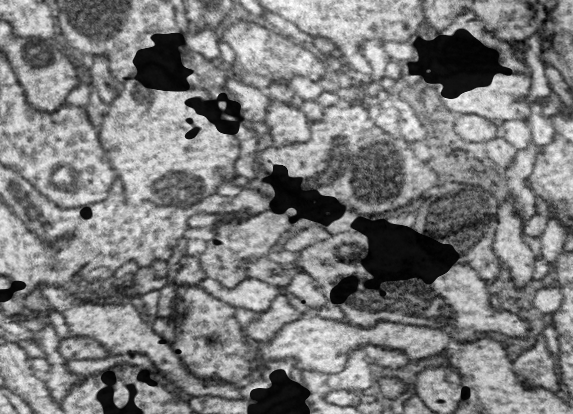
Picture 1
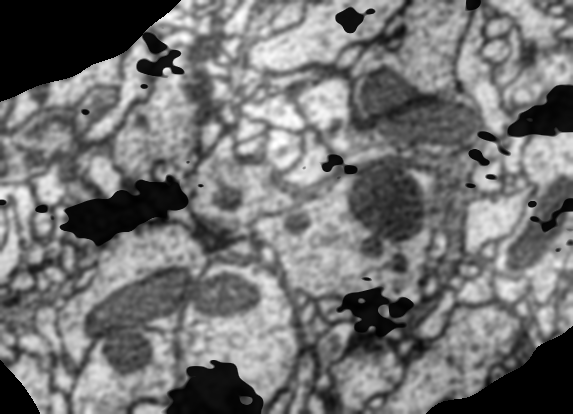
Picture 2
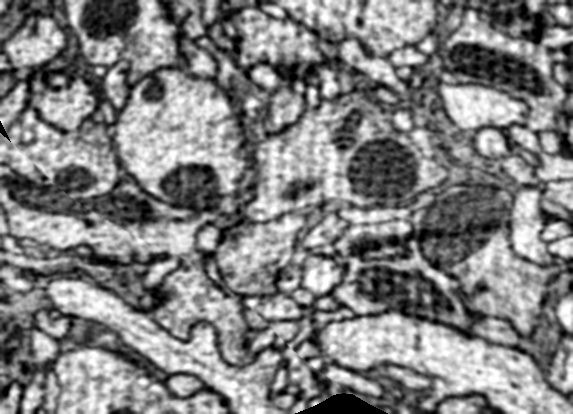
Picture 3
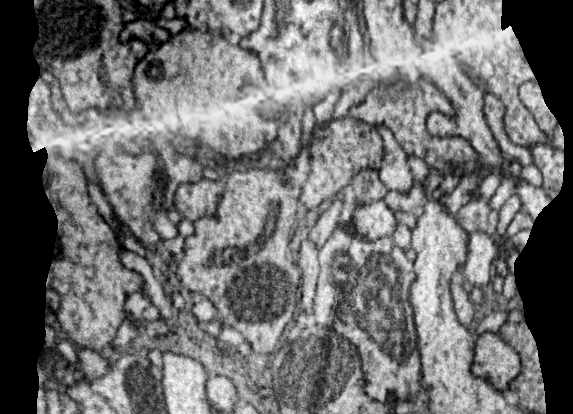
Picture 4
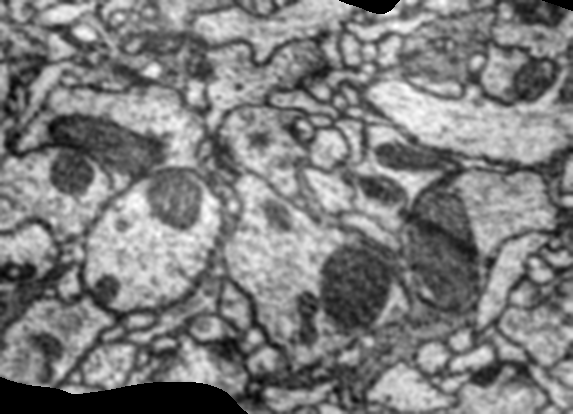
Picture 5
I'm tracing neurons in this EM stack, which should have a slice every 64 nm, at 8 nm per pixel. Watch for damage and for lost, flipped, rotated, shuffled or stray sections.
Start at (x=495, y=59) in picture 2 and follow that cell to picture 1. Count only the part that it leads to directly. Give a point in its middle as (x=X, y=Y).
(x=533, y=226)

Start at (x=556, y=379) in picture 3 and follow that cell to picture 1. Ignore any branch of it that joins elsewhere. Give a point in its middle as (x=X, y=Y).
(x=536, y=366)

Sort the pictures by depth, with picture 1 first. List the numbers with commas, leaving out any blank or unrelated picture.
1, 4, 3, 5, 2

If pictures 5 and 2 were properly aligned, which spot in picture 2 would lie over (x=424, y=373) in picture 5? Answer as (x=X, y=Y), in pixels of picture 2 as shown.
(x=494, y=189)

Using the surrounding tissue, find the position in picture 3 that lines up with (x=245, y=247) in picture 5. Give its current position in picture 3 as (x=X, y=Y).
(x=273, y=157)

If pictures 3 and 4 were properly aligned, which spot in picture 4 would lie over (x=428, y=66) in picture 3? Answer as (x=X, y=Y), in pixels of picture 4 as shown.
(x=142, y=338)

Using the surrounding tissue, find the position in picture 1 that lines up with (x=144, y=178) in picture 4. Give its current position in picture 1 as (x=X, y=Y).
(x=253, y=61)

